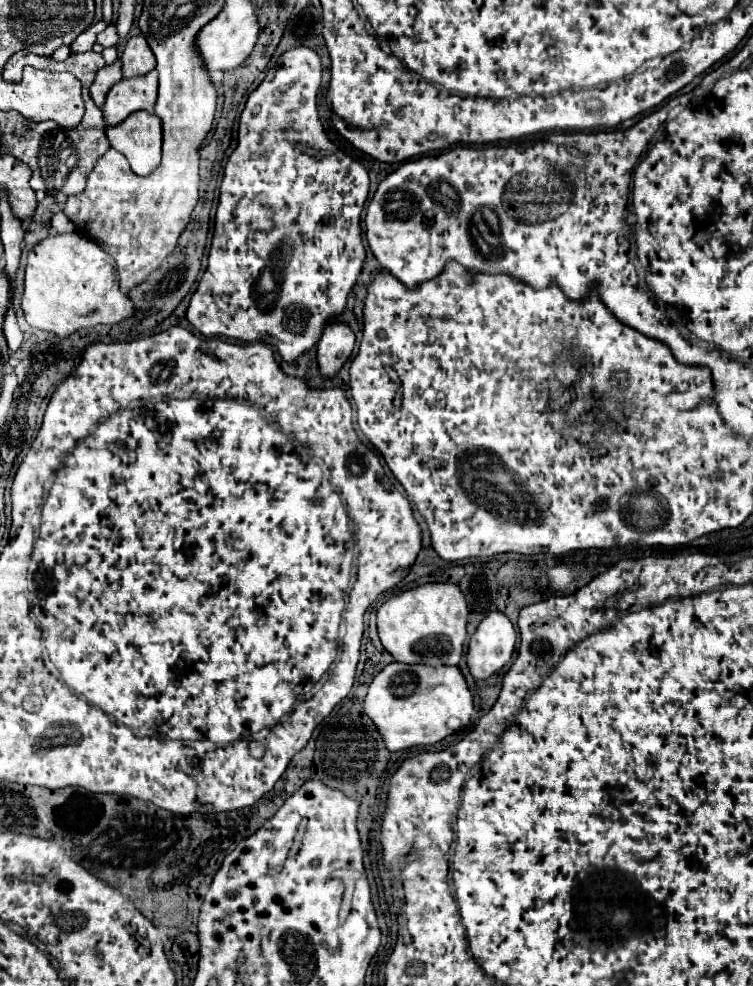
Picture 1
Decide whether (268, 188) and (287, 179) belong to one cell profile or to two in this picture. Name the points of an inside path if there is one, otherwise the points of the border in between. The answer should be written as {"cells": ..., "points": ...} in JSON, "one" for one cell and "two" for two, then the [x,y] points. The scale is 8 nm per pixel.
{"cells":"one","points":[[281,190]]}

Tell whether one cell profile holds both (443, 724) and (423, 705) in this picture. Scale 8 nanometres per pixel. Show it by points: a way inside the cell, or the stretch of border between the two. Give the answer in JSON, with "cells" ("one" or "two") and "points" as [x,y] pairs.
{"cells":"one","points":[[434,715]]}

